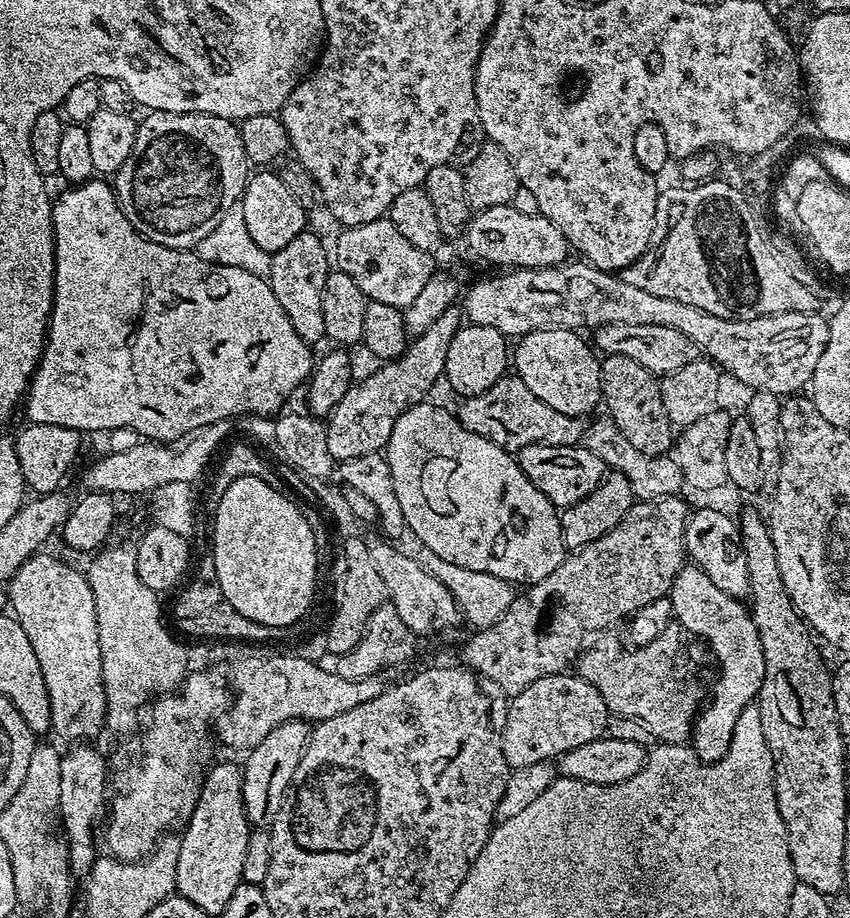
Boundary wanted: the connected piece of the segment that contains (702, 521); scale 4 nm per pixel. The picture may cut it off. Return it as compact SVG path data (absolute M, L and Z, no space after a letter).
M700 508L697 512L695 509L684 522L684 550L687 559L701 568L718 590L737 598L748 596L750 574L746 571L746 554L740 545L740 529L733 517L731 520L716 508Z

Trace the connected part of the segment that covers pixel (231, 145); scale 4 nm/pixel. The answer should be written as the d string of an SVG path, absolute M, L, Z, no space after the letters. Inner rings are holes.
M149 111L145 116L148 117L137 123L134 150L130 150L130 158L126 158L126 162L122 162L120 169L114 173L116 200L120 203L122 214L126 214L126 222L130 222L132 229L138 234L142 234L150 242L158 242L167 248L195 249L196 244L202 242L202 238L206 238L206 234L210 234L210 230L214 230L214 226L218 226L218 222L222 222L226 210L230 210L230 206L238 203L240 197L244 194L244 186L248 182L250 165L246 158L246 150L242 146L242 136L237 121L218 118L201 112Z

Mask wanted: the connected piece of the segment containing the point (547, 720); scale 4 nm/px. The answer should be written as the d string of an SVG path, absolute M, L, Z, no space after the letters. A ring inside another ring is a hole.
M579 674L568 675L538 678L522 694L507 701L508 713L499 734L509 769L534 766L534 762L543 760L555 761L562 753L574 750L574 746L586 746L586 742L599 740L607 733L610 713L606 702L602 702L602 694Z

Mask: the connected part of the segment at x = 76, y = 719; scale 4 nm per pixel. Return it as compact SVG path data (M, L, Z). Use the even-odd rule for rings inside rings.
M37 554L29 558L26 563L12 576L6 584L8 589L8 600L12 603L11 615L26 630L26 638L30 638L30 646L34 646L34 655L38 660L38 666L42 670L42 682L46 684L46 694L50 702L50 722L52 723L51 735L56 735L57 741L68 740L67 742L92 742L100 731L105 731L106 717L108 714L108 703L104 693L104 679L102 678L102 654L98 646L98 618L96 617L96 607L94 606L94 592L90 590L88 577L83 571L71 568L68 564L63 564L60 560L55 560L52 556Z

